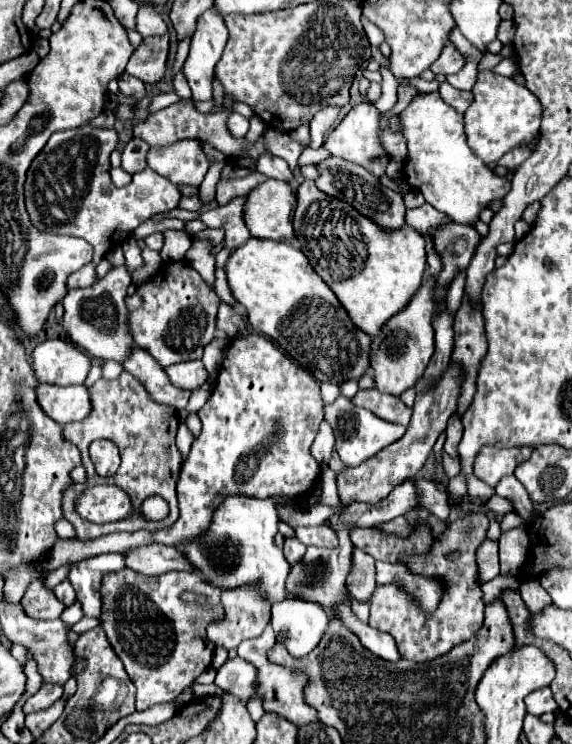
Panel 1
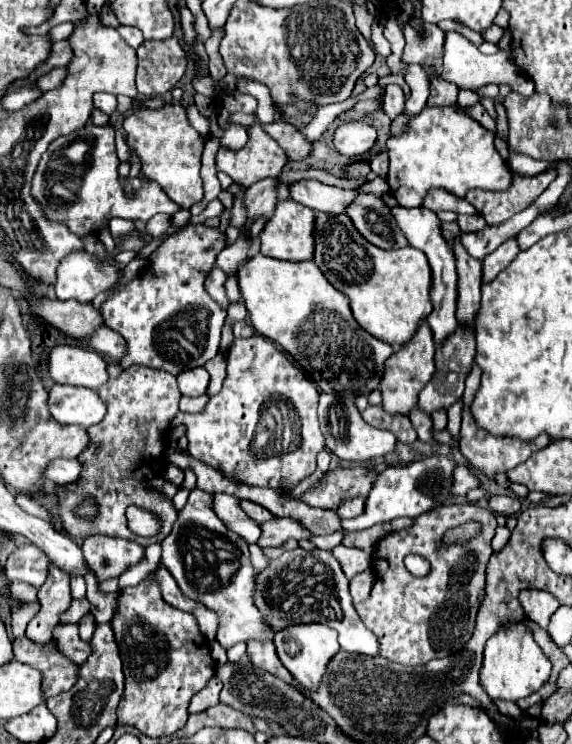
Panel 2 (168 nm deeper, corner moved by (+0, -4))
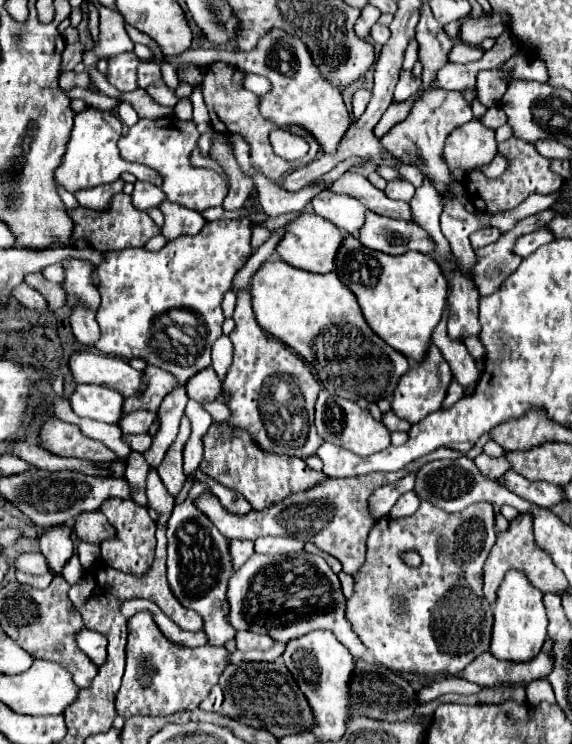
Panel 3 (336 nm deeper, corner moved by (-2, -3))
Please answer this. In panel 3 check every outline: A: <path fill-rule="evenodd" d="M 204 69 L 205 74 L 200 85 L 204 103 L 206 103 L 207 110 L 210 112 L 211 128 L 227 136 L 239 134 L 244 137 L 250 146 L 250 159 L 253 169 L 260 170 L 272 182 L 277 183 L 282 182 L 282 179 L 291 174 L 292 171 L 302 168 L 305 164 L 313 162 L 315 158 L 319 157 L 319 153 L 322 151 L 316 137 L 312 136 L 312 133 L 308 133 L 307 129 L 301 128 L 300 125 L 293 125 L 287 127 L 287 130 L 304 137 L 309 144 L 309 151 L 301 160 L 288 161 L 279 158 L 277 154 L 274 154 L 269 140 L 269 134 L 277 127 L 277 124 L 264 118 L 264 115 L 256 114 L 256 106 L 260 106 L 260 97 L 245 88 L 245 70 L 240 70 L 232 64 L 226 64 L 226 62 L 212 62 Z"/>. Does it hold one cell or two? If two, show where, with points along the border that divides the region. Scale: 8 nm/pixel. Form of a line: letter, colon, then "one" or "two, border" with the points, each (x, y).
A: one

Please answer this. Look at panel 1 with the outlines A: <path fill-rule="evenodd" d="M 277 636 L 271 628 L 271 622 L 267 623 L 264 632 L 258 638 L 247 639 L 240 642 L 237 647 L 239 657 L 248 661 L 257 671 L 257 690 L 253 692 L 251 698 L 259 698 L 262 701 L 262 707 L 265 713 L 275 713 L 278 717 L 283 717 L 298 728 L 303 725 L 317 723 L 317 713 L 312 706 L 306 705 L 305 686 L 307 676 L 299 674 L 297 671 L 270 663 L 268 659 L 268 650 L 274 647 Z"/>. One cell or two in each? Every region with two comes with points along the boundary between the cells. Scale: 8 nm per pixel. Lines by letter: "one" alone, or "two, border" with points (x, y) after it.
A: one

